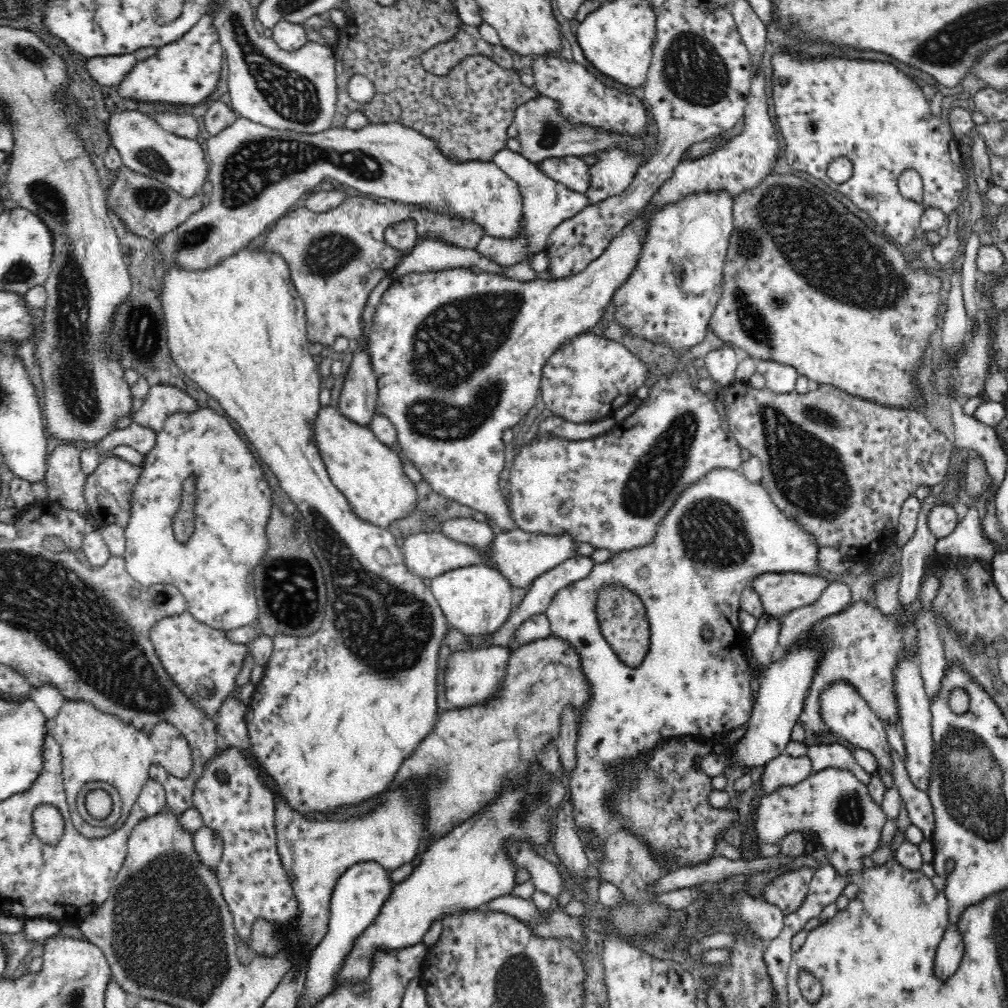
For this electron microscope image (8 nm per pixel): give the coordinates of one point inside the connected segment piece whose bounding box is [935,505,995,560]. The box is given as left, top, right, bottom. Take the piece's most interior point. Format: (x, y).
(966, 540)

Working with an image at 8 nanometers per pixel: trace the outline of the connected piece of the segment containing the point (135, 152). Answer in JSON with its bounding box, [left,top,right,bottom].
[106,112,208,197]

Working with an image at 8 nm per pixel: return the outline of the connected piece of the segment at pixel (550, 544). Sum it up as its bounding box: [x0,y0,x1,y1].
[491,528,576,588]

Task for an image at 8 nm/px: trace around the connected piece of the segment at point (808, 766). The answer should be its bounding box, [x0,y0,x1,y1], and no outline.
[760,754,812,794]

